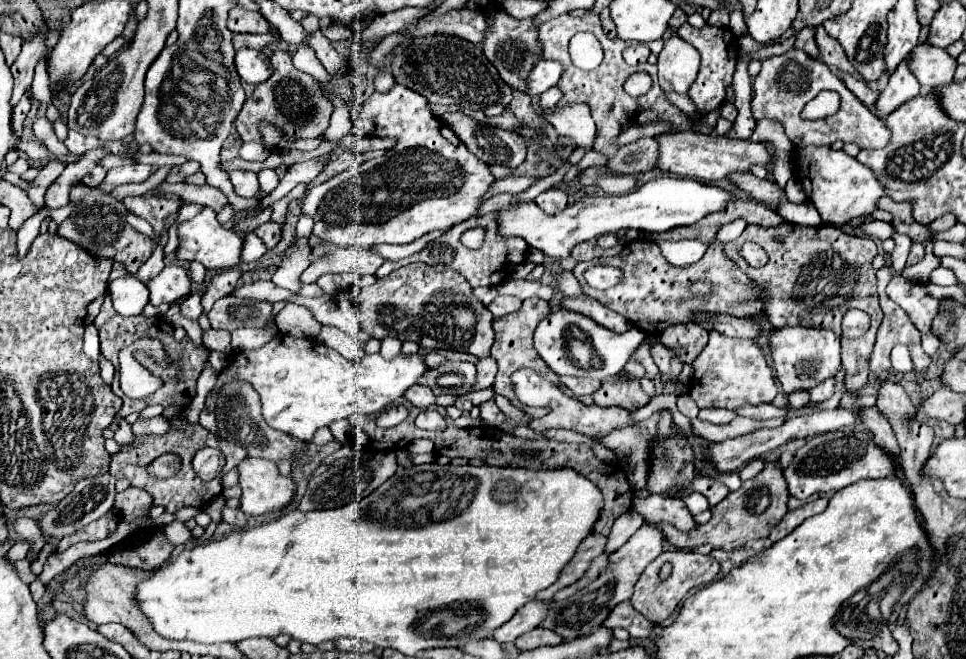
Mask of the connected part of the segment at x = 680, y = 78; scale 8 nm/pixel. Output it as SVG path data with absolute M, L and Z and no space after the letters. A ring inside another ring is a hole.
M673 28L663 34L663 50L659 52L659 86L665 92L687 94L699 72L699 52L679 38Z

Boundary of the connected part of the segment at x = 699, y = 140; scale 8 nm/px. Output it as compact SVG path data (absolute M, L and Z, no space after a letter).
M675 132L663 134L659 138L661 156L657 166L663 172L671 172L683 178L697 178L703 182L727 178L733 172L751 172L751 166L765 166L769 168L773 162L773 154L767 150L765 144L753 140L737 140L727 136L715 134L699 134L699 132Z

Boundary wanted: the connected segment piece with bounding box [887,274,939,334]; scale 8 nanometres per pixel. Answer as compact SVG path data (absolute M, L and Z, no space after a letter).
M895 274L887 284L887 296L897 302L923 334L932 334L931 324L939 308L939 300L931 298L919 282L907 282Z

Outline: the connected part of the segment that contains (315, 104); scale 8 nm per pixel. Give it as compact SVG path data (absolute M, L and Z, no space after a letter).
M275 50L271 56L271 66L273 76L263 84L255 86L253 94L247 98L241 114L235 120L235 130L239 138L243 142L261 142L259 122L269 122L277 126L279 130L283 130L283 134L287 134L287 138L321 138L329 126L333 102L327 98L327 94L313 76L299 72L291 64L289 52Z

